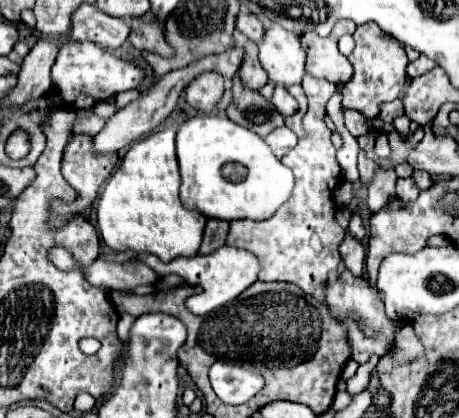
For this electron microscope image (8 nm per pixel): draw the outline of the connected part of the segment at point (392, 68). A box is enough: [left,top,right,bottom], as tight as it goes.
[341,21,409,119]

